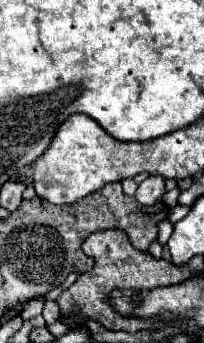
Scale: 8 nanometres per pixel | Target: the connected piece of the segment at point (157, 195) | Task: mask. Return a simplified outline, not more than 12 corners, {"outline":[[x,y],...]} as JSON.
{"outline":[[147,176],[135,198],[145,206],[161,202],[165,194],[163,176]]}

